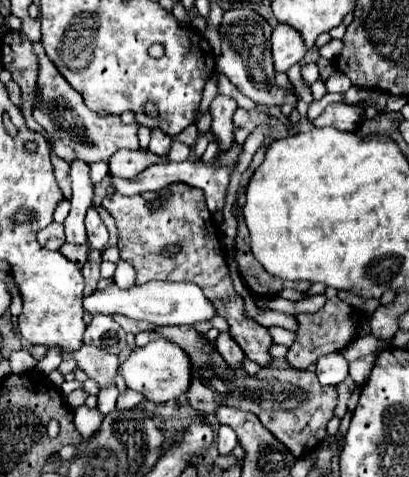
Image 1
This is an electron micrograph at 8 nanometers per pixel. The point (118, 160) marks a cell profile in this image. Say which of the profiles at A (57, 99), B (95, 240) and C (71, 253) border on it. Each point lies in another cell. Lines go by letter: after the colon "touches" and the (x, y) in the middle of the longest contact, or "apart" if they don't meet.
A: touches (123, 148)
B: apart
C: apart

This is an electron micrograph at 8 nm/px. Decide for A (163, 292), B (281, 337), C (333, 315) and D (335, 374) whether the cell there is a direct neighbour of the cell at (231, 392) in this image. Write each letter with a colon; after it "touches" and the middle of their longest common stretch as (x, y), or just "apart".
A: touches (174, 325)
B: apart
C: touches (298, 369)
D: touches (322, 384)

